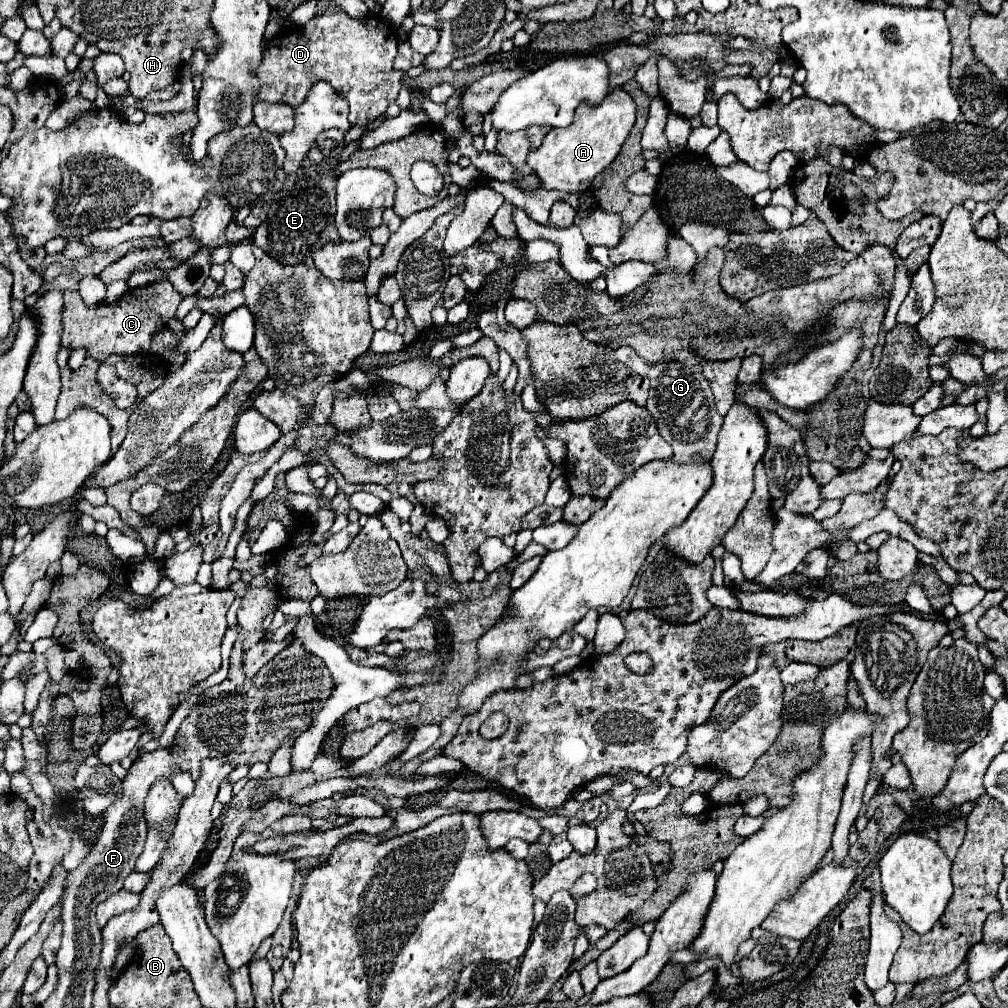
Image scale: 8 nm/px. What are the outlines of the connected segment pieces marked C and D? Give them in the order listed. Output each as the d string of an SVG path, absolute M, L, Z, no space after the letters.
M164 276L144 288L130 288L114 304L86 306L76 290L64 290L64 312L62 340L72 340L72 350L86 348L86 356L104 362L110 354L146 354L150 352L152 338L176 318L178 304L184 296Z
M330 4L326 14L314 16L298 32L278 36L265 47L264 60L254 70L254 76L260 80L254 102L288 104L296 108L306 100L308 88L318 80L324 80L348 100L350 124L368 126L398 98L404 74L392 68L396 50L396 30L388 22L374 14L352 20L344 10Z

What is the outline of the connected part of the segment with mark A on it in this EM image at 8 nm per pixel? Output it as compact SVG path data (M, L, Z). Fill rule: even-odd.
M614 88L608 98L604 98L602 106L580 104L574 122L568 128L552 128L544 136L540 148L528 154L528 164L540 176L546 190L584 192L590 188L596 174L612 164L634 126L634 118L636 104L632 102L632 96L622 88Z

